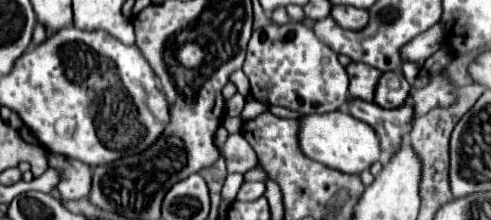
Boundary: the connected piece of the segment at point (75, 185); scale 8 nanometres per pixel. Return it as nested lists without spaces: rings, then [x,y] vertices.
[[[48,153],[48,161],[50,161],[50,167],[56,167],[62,171],[62,179],[58,183],[62,203],[88,197],[88,187],[92,181],[92,169],[88,165],[84,165],[82,161],[68,159],[62,155],[52,155],[52,153]]]

